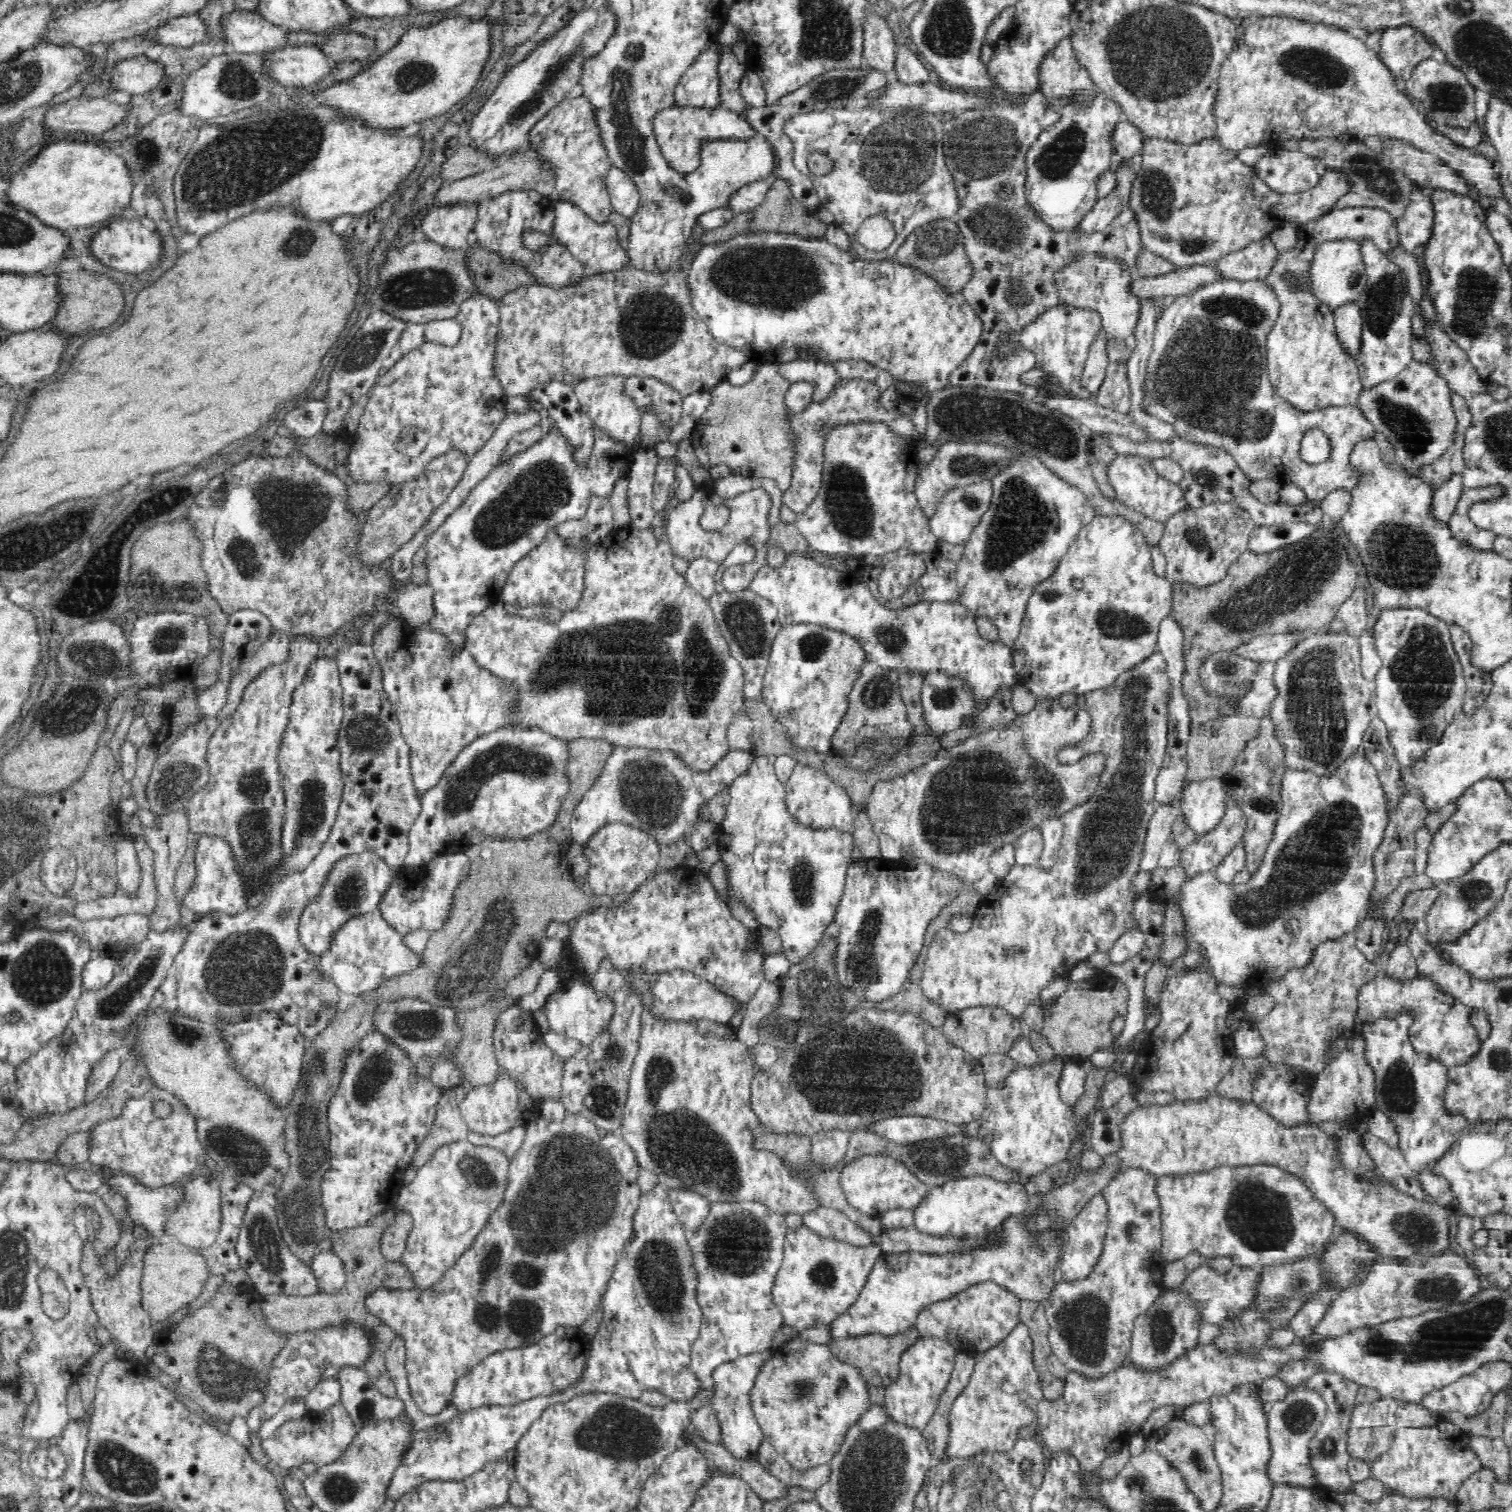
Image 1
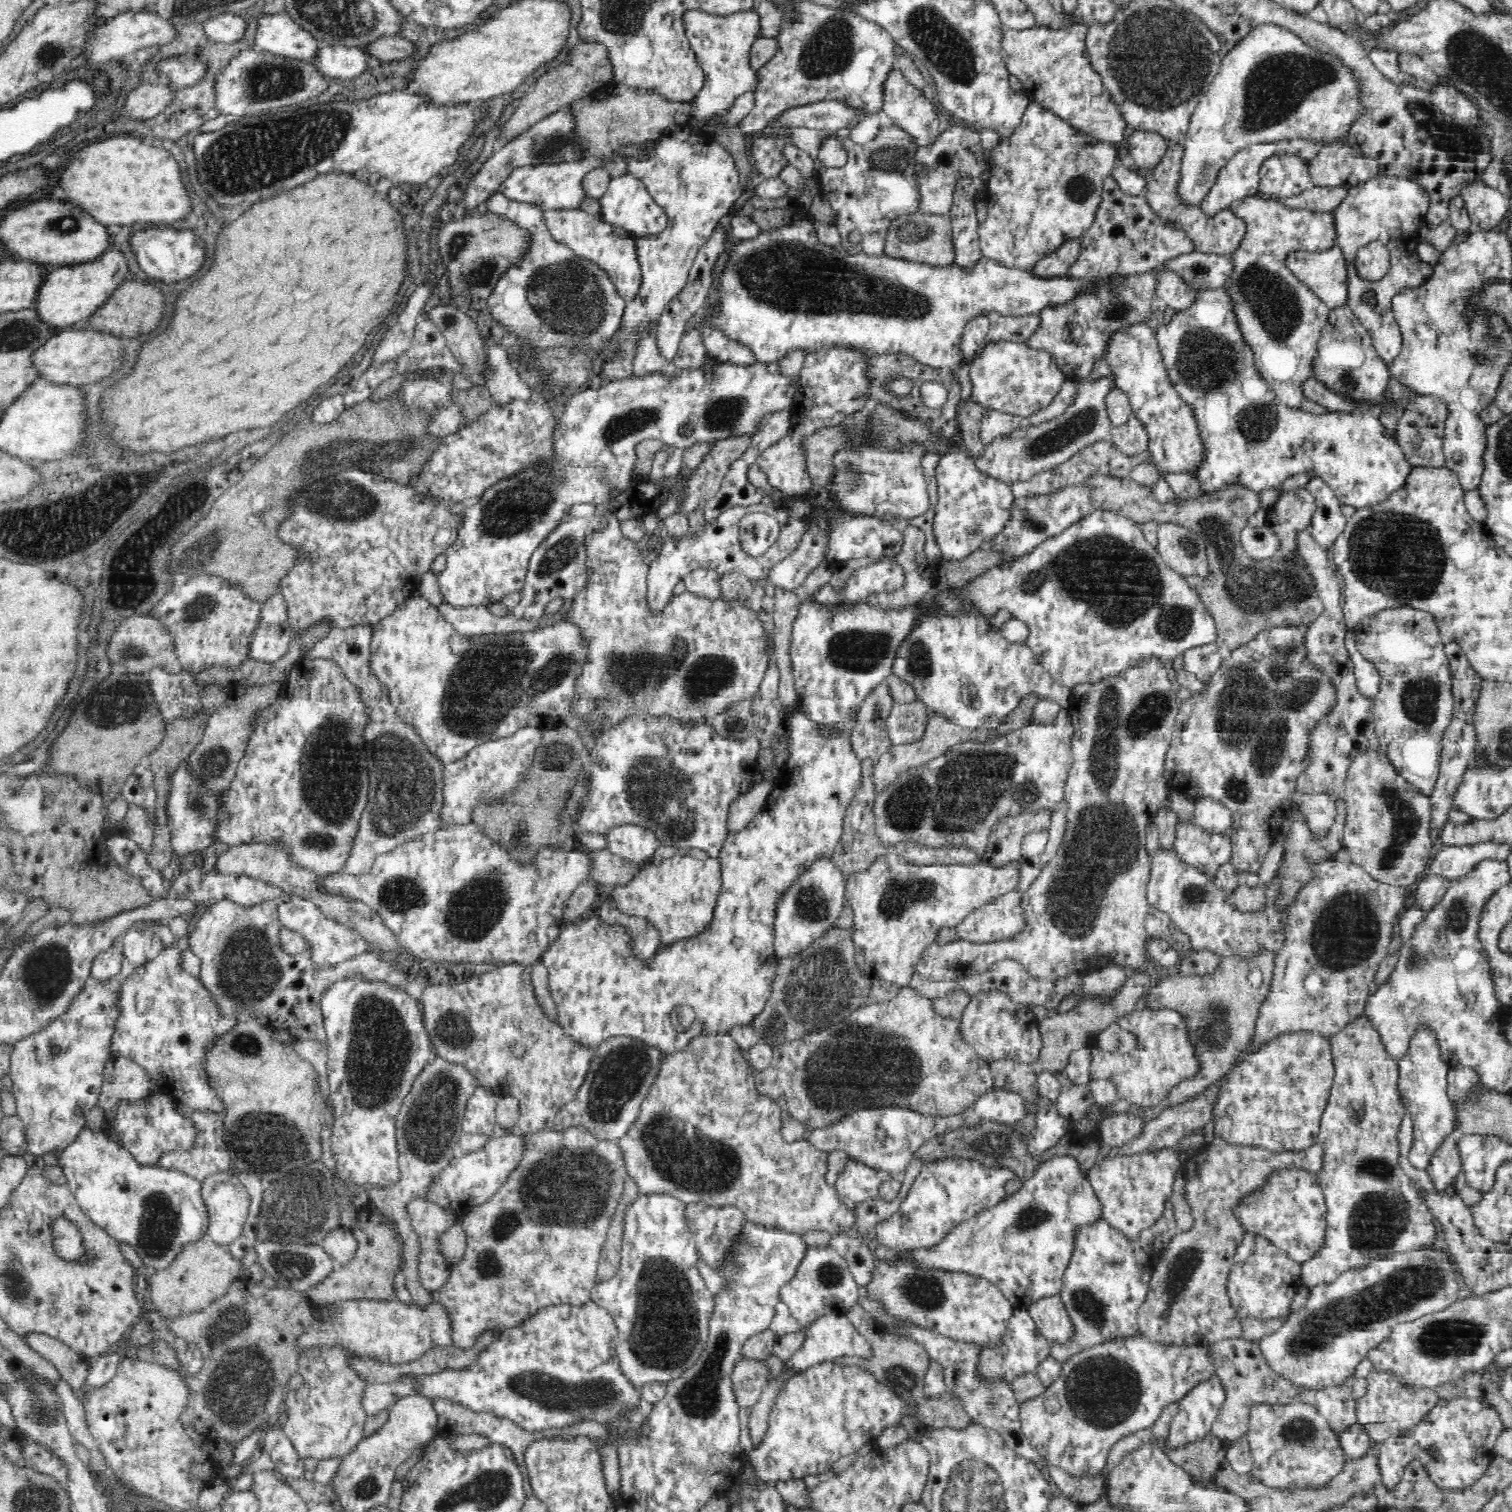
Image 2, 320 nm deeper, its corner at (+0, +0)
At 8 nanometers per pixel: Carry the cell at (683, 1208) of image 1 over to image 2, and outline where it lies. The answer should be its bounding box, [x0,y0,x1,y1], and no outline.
[686,1202,746,1269]

